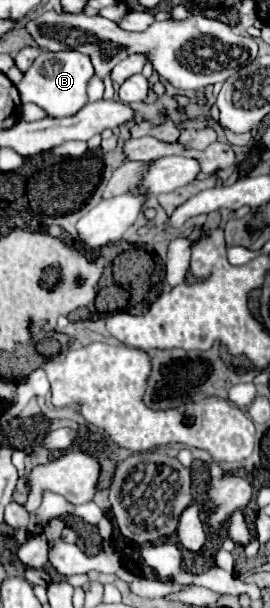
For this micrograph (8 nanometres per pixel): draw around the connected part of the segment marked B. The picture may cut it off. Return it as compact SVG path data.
M42 50L40 56L34 60L30 70L24 74L20 84L16 84L22 102L38 104L42 110L46 110L48 116L70 116L76 114L86 102L86 84L90 82L90 76L94 76L94 68L90 64L90 58L68 50L68 52L50 52Z

